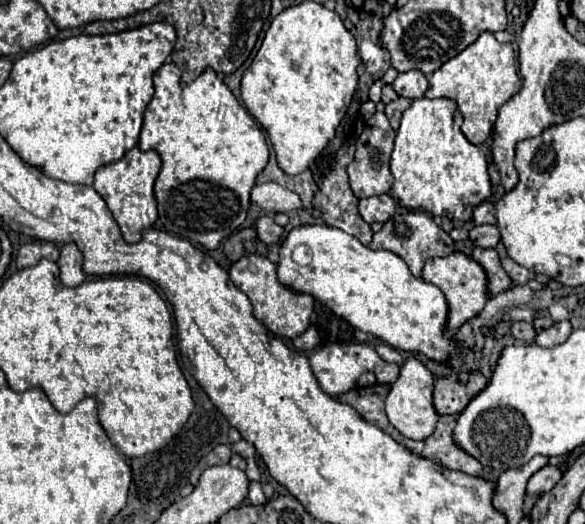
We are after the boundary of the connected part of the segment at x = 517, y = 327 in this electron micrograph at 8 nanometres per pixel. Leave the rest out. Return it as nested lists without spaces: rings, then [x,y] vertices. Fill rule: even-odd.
[[[514,322],[512,324],[512,336],[520,342],[534,342],[534,326],[530,322]]]

